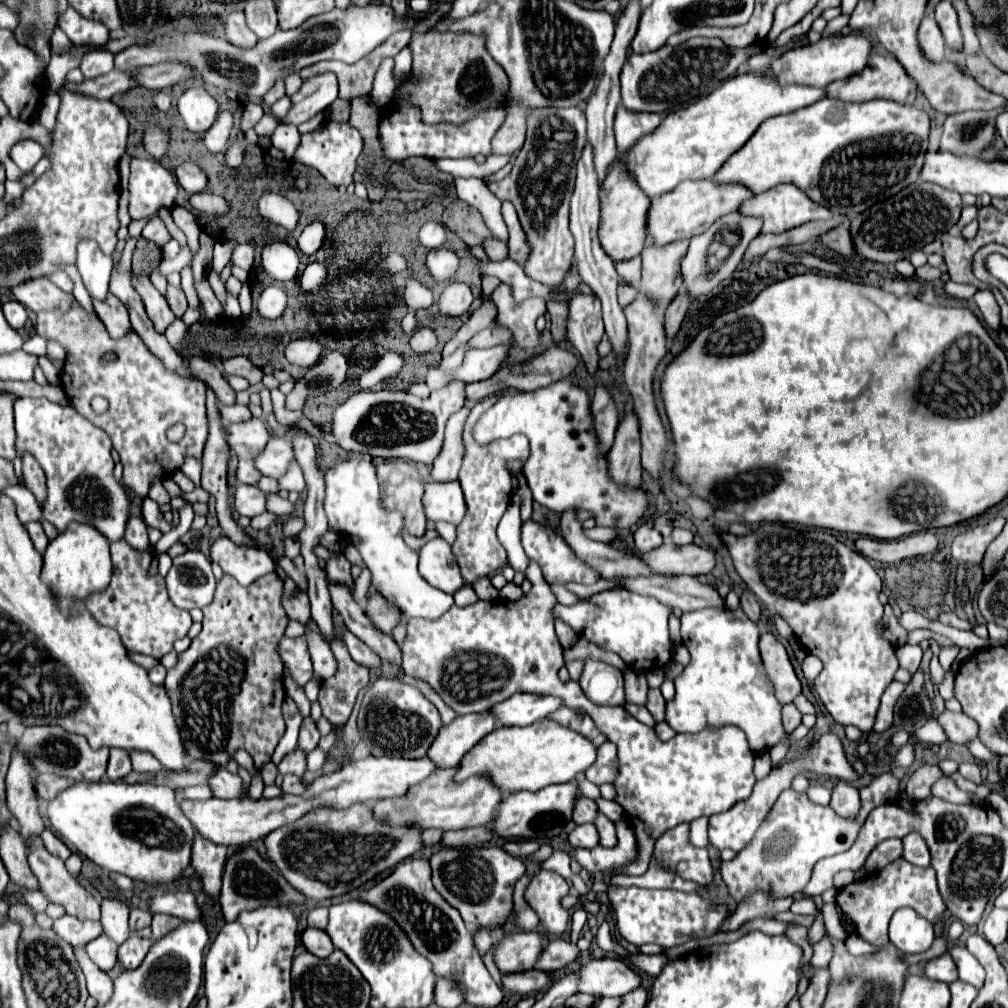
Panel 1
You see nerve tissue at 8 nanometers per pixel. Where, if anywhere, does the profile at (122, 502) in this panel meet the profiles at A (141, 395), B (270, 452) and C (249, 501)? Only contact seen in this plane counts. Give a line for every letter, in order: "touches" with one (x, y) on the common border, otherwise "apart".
A: touches (93, 424)
B: apart
C: apart

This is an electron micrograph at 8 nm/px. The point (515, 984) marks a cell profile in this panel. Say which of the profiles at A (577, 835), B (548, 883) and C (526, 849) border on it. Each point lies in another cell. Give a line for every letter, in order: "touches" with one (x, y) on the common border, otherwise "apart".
A: apart
B: apart
C: apart

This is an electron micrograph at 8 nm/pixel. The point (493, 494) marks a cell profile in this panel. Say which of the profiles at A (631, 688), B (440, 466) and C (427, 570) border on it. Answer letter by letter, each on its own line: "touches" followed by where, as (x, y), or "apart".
A: apart
B: touches (463, 444)
C: touches (457, 564)

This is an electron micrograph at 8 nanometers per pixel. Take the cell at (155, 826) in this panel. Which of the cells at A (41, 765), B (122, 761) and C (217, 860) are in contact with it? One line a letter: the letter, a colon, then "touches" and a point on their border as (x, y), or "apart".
A: touches (88, 780)
B: touches (113, 780)
C: touches (191, 848)

